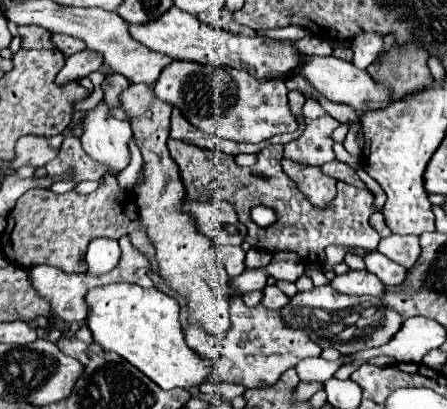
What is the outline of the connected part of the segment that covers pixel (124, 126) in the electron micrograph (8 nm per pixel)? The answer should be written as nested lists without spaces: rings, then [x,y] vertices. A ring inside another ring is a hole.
[[[104,99],[94,109],[86,111],[82,117],[80,141],[84,151],[92,159],[108,165],[108,169],[112,171],[120,171],[128,165],[130,137],[132,137],[130,123],[114,119]]]

